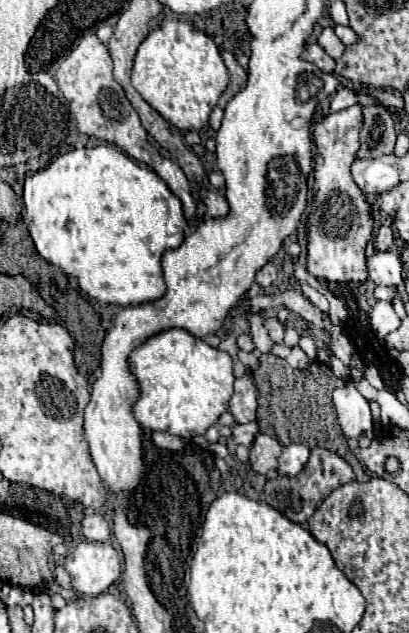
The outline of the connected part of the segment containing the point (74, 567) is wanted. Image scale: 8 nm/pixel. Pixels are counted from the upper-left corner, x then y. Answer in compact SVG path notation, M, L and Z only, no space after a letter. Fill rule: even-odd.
M83 541L61 561L73 581L73 589L85 597L97 597L121 575L121 555L111 543Z

